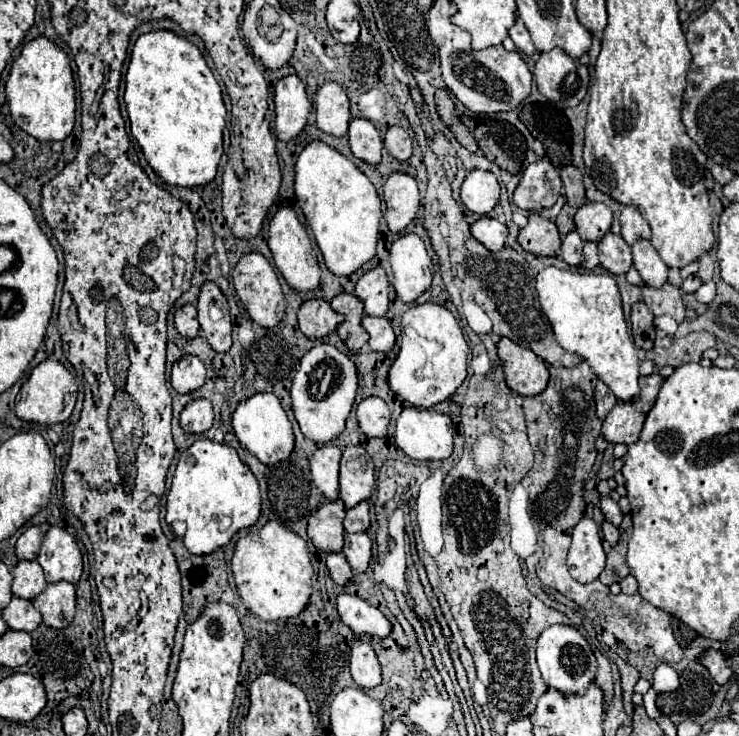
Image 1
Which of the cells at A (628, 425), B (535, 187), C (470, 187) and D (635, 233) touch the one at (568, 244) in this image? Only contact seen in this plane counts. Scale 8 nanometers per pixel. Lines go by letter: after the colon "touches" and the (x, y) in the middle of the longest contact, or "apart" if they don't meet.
A: apart
B: apart
C: apart
D: apart

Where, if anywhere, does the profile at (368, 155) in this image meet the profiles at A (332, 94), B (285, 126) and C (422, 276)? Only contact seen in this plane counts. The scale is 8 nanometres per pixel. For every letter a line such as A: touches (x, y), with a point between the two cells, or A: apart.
A: touches (348, 126)
B: apart
C: apart

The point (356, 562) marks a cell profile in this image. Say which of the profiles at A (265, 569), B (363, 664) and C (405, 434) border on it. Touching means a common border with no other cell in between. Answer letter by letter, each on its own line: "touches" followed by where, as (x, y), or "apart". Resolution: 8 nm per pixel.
A: apart
B: apart
C: apart

